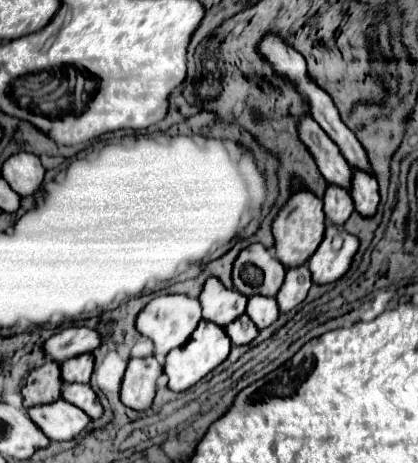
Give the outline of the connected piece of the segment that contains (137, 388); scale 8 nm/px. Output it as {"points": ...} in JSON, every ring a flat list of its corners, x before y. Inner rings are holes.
{"points":[[154,357,130,359,120,387,120,401,134,411,150,409,160,373,162,365]]}

